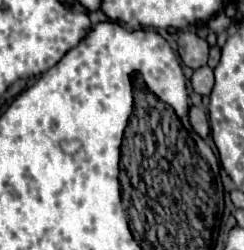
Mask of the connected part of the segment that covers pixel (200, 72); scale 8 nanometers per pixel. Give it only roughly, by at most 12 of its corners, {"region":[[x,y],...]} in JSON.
{"region":[[201,66],[193,72],[191,86],[205,96],[213,88],[213,70]]}

